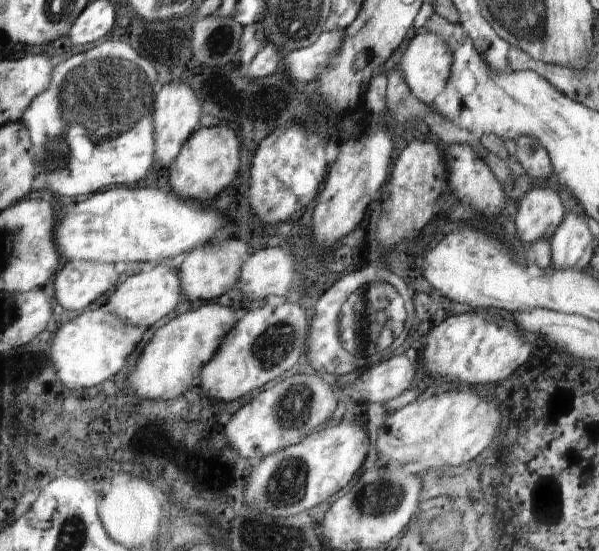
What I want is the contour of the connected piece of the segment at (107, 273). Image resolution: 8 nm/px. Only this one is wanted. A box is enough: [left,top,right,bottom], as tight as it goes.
[53,261,120,311]

